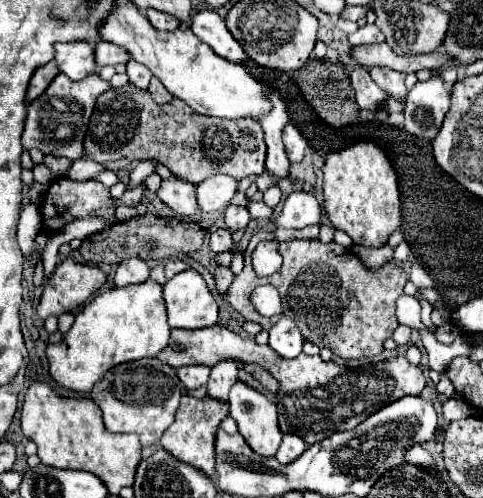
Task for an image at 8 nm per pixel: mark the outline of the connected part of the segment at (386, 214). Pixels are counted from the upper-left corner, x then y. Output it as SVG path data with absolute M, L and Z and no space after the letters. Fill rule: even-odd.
M358 142L340 152L334 152L324 162L324 210L336 230L346 232L354 244L364 248L384 246L388 236L400 226L400 192L396 172L386 154L372 142Z

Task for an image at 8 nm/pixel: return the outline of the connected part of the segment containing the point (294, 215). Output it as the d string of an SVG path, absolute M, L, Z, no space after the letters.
M302 190L292 192L282 206L282 214L276 222L270 219L251 219L248 228L304 228L310 224L318 224L322 216L320 202Z

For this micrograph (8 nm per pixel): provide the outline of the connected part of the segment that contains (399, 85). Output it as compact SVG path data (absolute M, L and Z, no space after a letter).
M372 66L370 68L370 76L374 78L376 84L380 84L392 98L406 98L408 90L404 86L404 74L396 72L392 68L384 68L384 66Z

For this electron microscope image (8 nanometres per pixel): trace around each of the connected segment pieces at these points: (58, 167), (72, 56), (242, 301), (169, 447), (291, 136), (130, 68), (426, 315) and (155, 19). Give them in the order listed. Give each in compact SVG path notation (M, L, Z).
M44 156L44 164L52 170L54 178L60 178L66 174L66 170L70 168L72 162L68 162L66 158L56 158L56 156Z
M58 42L56 46L56 64L62 74L70 80L82 80L98 72L94 60L94 46L88 42Z
M258 230L252 236L248 248L244 250L246 266L234 278L234 282L224 294L226 302L236 312L240 312L244 320L256 322L264 330L270 330L268 322L274 324L280 318L280 316L264 318L256 314L256 310L248 300L250 292L256 286L272 284L280 292L284 316L296 322L296 326L300 328L302 336L308 342L316 344L318 348L330 348L336 356L344 360L378 356L384 352L382 340L390 338L392 332L398 328L396 300L402 296L402 288L408 280L404 268L396 266L394 262L388 262L380 270L372 272L350 250L338 246L336 242L324 244L320 240L288 240L288 242L280 242L280 254L284 258L282 270L268 278L262 278L254 272L250 264L250 254L262 238L274 240L276 236L272 230Z
M188 394L182 396L180 408L176 412L176 420L174 424L162 434L160 446L172 454L176 460L190 464L194 468L198 468L200 472L204 472L206 476L214 478L214 434L220 426L220 422L228 416L228 404L216 402L212 398L192 398Z
M288 124L288 126L284 128L282 140L284 140L284 146L286 146L288 160L290 160L290 162L300 162L300 160L304 158L306 148L308 148L308 142L304 140L304 136L302 136L292 124Z
M128 62L126 64L126 74L128 74L128 80L138 86L140 90L146 90L150 86L150 78L152 78L152 72L146 68L146 66L140 66L138 62Z
M416 293L415 296L421 304L421 320L423 324L429 329L430 332L434 333L437 327L431 321L431 313L433 311L433 306L420 294Z
M148 8L148 10L146 10L146 18L148 18L148 22L150 22L156 30L166 30L166 32L170 32L170 30L176 30L176 28L180 26L180 22L176 22L170 14L158 12L158 10L154 10L154 8Z

